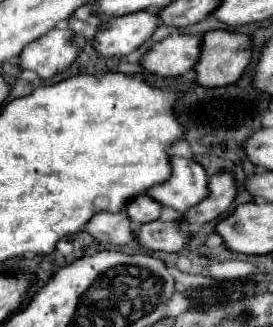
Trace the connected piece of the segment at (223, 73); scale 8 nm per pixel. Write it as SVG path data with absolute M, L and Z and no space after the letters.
M226 30L204 34L200 58L194 66L198 86L226 86L236 82L250 62L250 38Z

